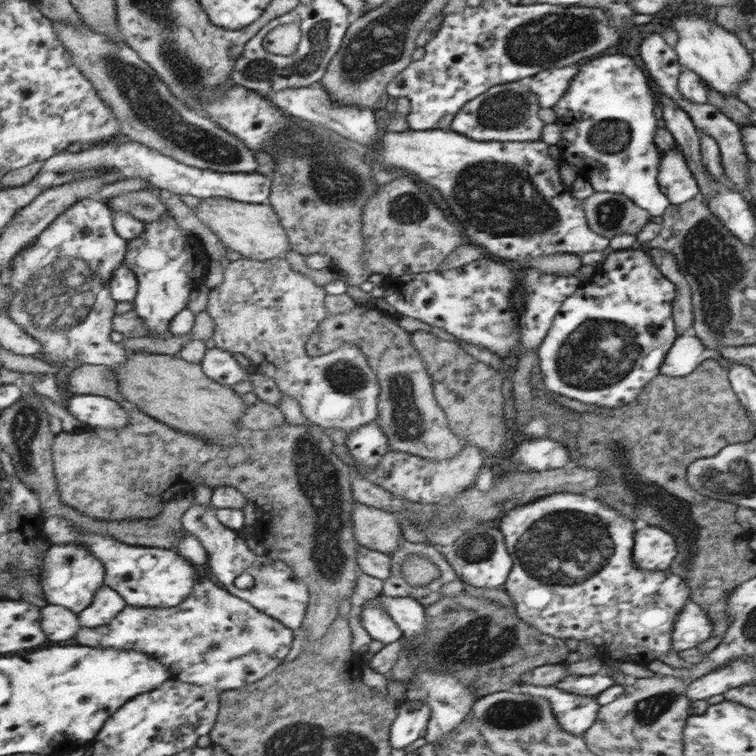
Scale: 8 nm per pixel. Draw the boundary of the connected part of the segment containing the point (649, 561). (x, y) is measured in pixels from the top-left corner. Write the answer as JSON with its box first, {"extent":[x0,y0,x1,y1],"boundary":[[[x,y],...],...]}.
{"extent":[634,525,679,571],"boundary":[[[639,525],[635,532],[634,564],[640,569],[666,571],[679,554],[677,538],[657,526]]]}

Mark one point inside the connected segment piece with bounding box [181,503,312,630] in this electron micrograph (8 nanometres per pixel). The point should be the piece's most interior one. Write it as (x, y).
(278, 591)

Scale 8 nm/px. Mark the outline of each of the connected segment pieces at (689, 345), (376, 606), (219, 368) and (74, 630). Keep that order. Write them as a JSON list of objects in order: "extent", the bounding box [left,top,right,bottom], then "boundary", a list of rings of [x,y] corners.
[{"extent":[660,333,719,377],"boundary":[[[694,333],[680,334],[667,352],[660,374],[681,377],[690,374],[704,360],[717,357],[719,355],[706,348]]]},{"extent":[362,596,403,645],"boundary":[[[379,596],[370,598],[362,608],[362,624],[366,632],[374,640],[380,640],[385,645],[400,640],[403,636],[402,630],[381,606]]]},{"extent":[202,346,254,386],"boundary":[[[216,346],[208,349],[208,354],[202,362],[204,370],[212,379],[223,385],[236,386],[244,380],[252,381],[254,371],[250,368],[246,371],[240,366],[235,353],[226,351]]]},{"extent":[42,605,84,641],"boundary":[[[49,605],[43,608],[45,620],[42,621],[44,631],[53,641],[72,640],[84,627],[80,614],[64,606]]]}]

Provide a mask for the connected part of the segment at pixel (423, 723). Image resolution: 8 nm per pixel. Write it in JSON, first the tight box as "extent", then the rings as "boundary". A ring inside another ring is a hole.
{"extent":[390,700,432,750],"boundary":[[[406,700],[390,729],[392,749],[403,750],[414,740],[426,736],[430,711],[432,710],[422,702]]]}

